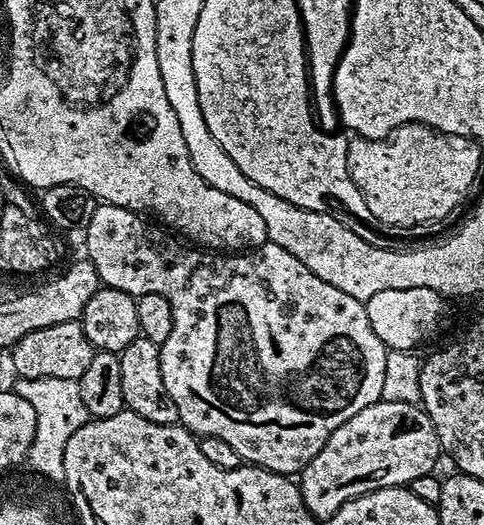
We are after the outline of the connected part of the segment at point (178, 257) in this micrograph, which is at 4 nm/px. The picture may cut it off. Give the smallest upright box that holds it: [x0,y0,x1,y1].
[84,204,388,476]

